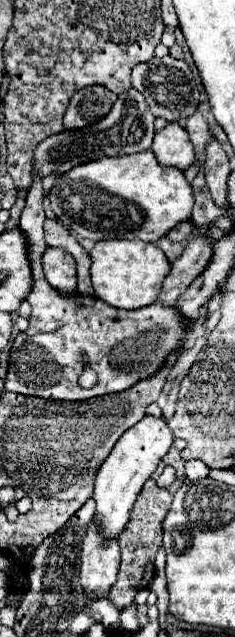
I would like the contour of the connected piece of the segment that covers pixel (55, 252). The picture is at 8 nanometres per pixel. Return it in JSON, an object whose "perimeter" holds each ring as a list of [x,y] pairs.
{"perimeter":[[[47,247],[43,253],[43,273],[53,289],[71,295],[77,291],[75,259],[57,247]]]}

